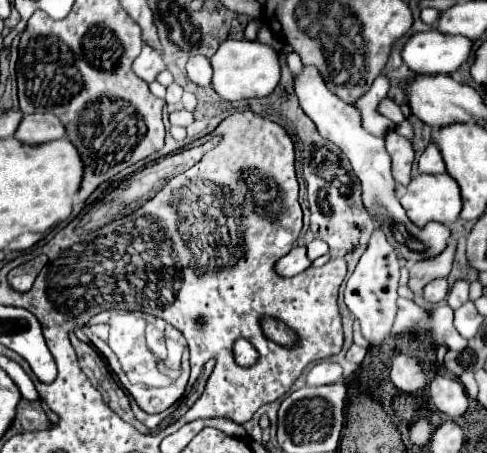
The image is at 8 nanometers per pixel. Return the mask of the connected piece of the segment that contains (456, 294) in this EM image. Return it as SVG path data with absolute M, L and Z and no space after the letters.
M460 279L454 283L454 287L450 289L450 295L448 295L448 305L452 309L458 309L460 305L464 305L468 301L468 281L466 279Z

